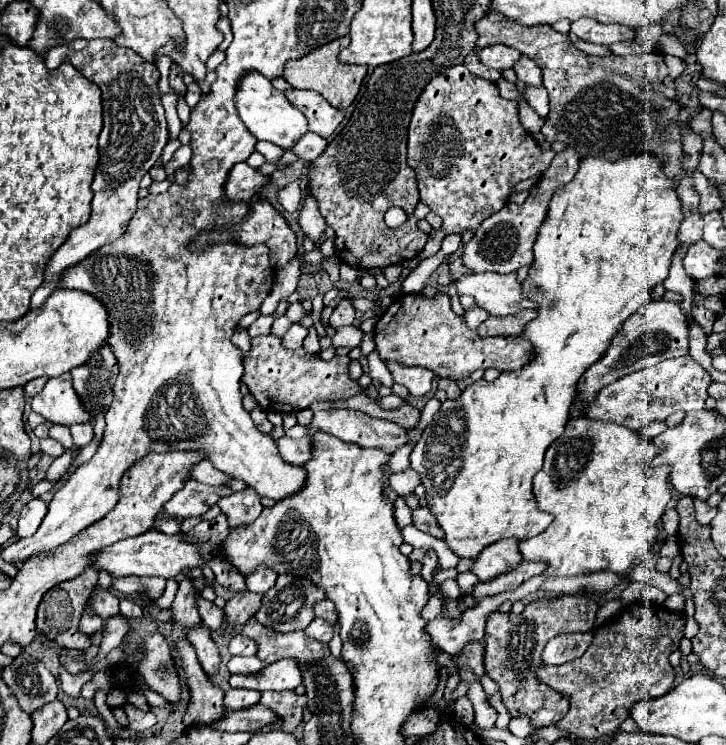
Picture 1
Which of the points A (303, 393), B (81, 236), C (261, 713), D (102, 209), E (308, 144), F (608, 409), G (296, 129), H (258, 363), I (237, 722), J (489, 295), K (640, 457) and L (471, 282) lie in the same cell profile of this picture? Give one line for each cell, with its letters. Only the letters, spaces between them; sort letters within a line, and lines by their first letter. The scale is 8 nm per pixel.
A H
B D
C I
E
F
G
J L
K

